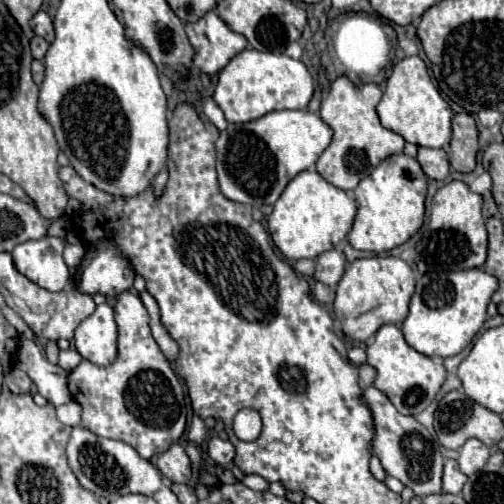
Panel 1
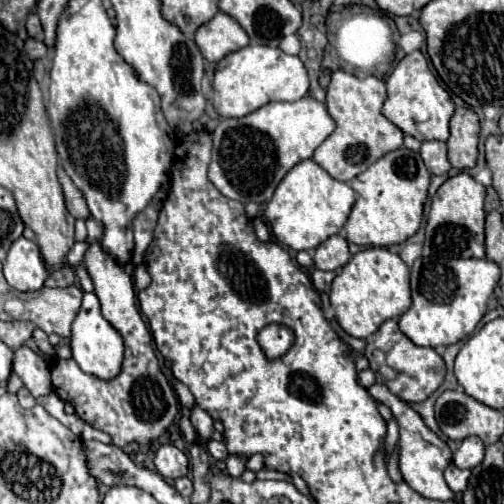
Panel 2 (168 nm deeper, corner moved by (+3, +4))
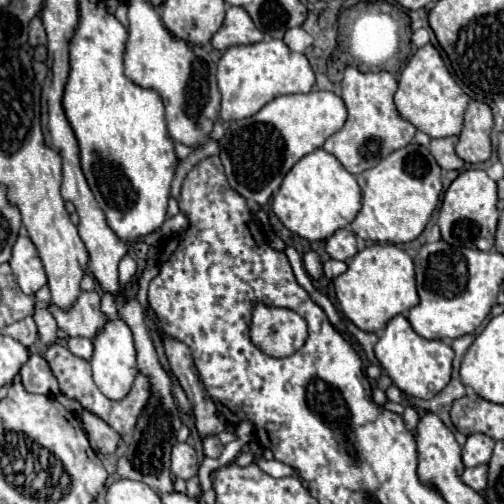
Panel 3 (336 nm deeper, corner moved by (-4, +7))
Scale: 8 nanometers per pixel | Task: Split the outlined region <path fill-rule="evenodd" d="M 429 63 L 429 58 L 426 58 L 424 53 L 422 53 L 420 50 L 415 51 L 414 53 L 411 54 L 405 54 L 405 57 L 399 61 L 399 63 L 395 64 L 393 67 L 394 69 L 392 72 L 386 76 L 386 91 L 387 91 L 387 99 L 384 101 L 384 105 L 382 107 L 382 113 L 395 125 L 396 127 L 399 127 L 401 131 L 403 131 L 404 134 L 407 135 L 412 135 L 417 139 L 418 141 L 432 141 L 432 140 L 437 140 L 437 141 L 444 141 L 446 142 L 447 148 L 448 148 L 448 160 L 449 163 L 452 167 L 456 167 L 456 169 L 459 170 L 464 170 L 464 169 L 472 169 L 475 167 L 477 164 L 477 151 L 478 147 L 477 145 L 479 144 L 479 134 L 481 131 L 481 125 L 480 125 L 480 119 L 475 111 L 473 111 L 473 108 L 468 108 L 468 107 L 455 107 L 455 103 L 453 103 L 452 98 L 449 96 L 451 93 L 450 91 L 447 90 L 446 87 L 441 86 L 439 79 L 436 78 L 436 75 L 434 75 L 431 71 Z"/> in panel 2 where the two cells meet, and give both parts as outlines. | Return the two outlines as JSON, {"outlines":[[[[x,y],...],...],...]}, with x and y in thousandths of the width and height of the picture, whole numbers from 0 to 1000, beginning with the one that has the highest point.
{"outlines":[[[[833,99],[815,107],[804,107],[804,113],[784,127],[778,143],[766,151],[768,196],[762,200],[758,224],[784,248],[792,252],[802,266],[817,268],[829,280],[881,280],[887,282],[893,270],[893,238],[905,218],[903,204],[891,190],[895,185],[885,173],[875,171],[871,157],[855,141],[851,115],[845,115]]],[[[905,214],[893,238],[893,270],[885,288],[889,317],[905,335],[937,335],[946,325],[952,236],[938,214]]]]}

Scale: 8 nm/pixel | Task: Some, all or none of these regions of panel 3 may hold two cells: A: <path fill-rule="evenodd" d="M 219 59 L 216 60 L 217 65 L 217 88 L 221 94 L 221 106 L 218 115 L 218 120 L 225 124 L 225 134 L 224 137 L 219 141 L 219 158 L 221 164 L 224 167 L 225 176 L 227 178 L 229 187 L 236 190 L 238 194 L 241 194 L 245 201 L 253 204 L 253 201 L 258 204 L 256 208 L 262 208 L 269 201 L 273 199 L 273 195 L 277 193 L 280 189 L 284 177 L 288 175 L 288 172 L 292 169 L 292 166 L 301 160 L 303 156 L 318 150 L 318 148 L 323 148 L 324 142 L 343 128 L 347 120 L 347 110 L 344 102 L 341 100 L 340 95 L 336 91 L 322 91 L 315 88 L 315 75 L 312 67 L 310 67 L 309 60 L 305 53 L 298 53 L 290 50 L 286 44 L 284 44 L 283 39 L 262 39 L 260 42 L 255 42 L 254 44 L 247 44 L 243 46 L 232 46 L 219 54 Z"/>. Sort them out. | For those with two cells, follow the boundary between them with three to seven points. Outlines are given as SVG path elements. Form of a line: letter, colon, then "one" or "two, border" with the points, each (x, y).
A: two, border (314, 88), (305, 93), (275, 96), (252, 115), (225, 122)

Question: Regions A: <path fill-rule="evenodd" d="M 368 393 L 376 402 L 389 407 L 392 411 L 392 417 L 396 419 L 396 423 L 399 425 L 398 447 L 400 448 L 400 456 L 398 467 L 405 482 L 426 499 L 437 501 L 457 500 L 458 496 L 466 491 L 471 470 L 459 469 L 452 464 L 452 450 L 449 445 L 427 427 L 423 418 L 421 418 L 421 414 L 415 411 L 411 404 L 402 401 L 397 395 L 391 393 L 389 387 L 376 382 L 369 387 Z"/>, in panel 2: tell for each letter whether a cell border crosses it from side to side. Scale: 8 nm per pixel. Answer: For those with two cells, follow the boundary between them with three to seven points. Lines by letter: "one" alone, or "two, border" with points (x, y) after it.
A: two, border (452, 464), (445, 469), (443, 476), (448, 487), (457, 496)

